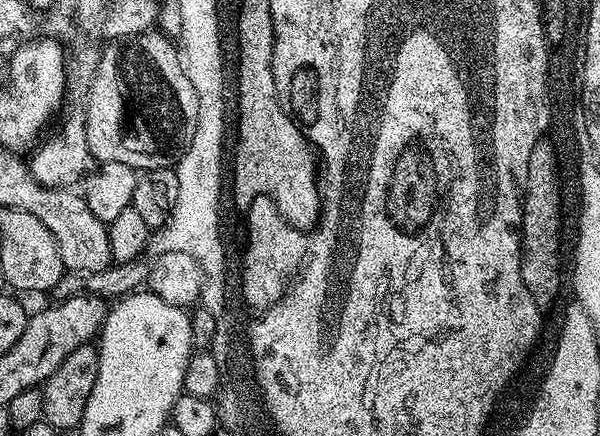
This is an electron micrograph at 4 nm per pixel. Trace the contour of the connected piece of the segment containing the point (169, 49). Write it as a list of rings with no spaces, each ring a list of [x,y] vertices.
[[[159,29],[144,32],[143,35],[134,35],[123,40],[124,48],[120,56],[115,56],[112,64],[112,80],[122,83],[120,91],[120,147],[122,151],[136,153],[148,163],[136,166],[137,172],[171,168],[177,162],[189,141],[194,137],[194,129],[198,121],[198,97],[194,97],[194,87],[190,78],[184,72],[184,62],[177,44],[168,38]]]

